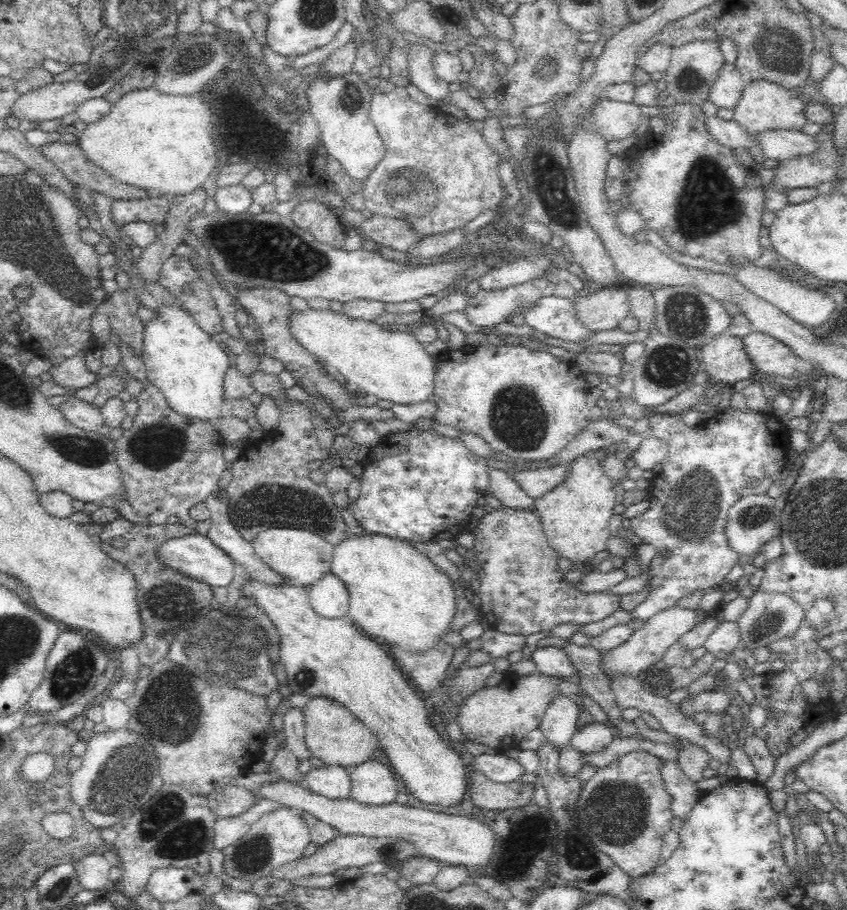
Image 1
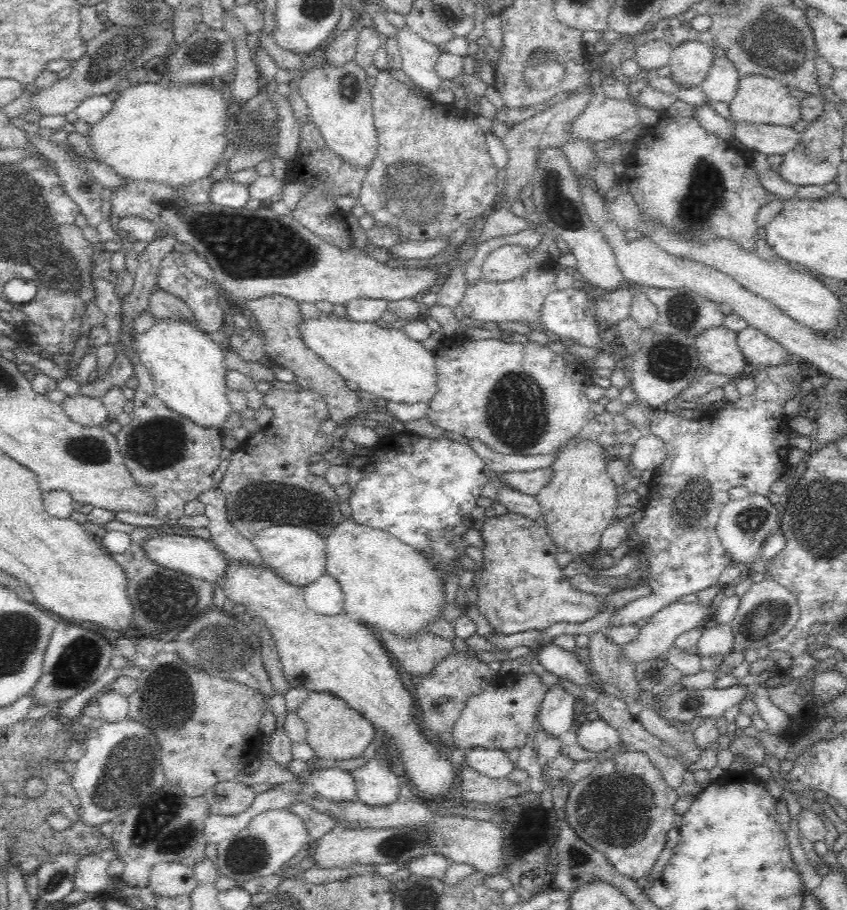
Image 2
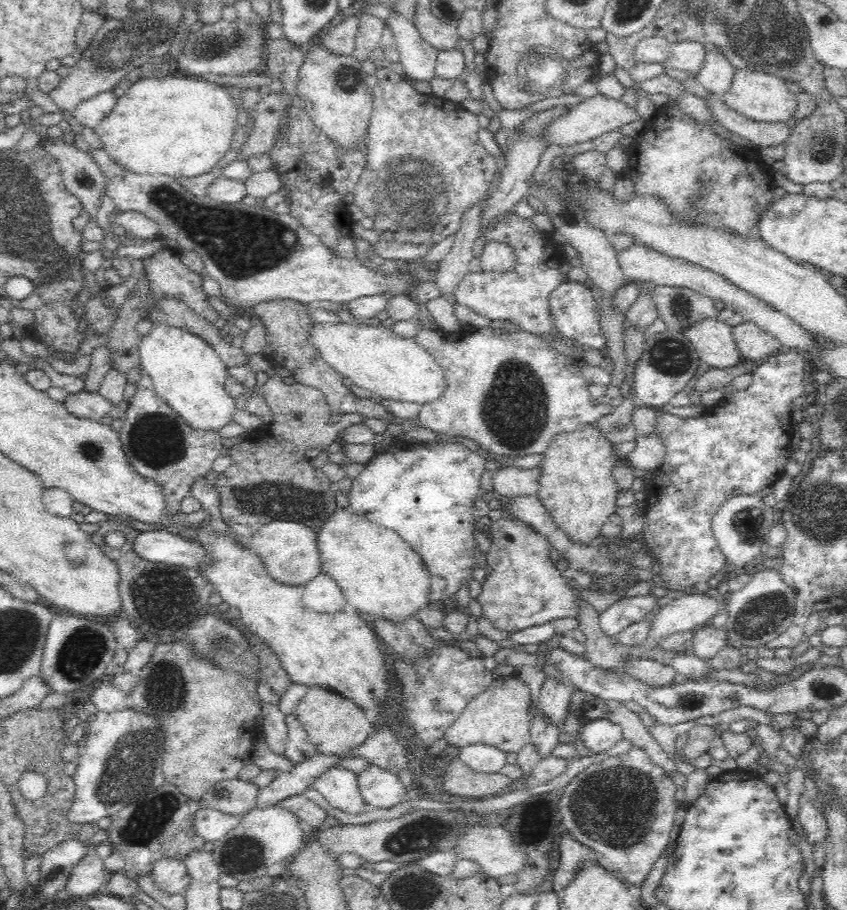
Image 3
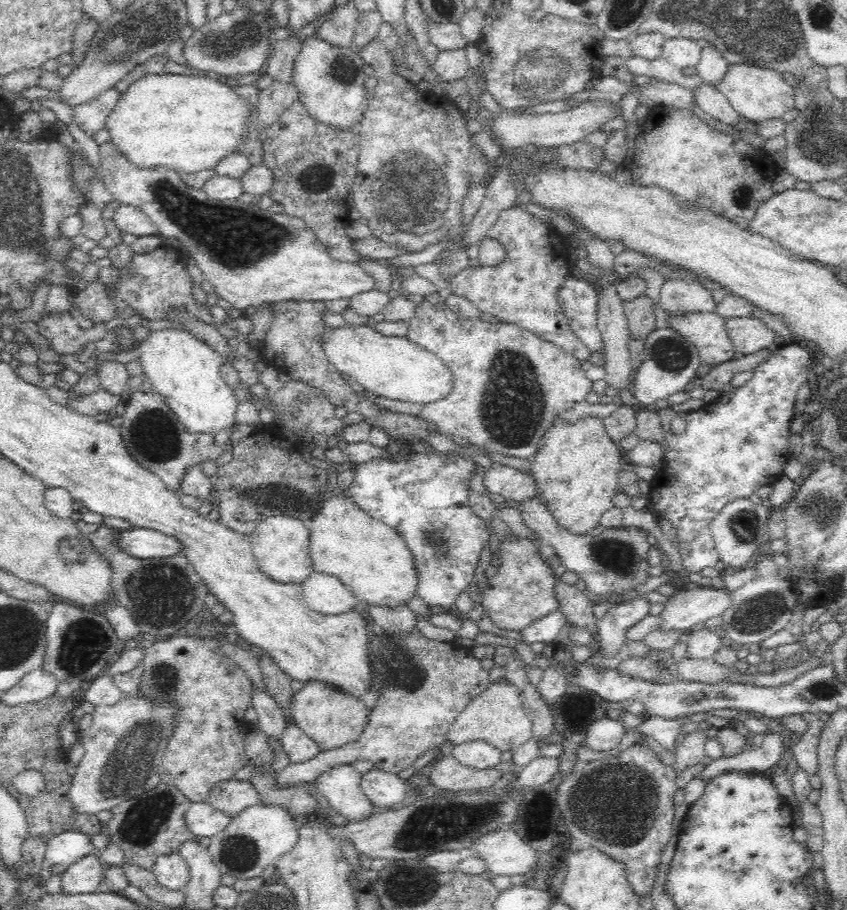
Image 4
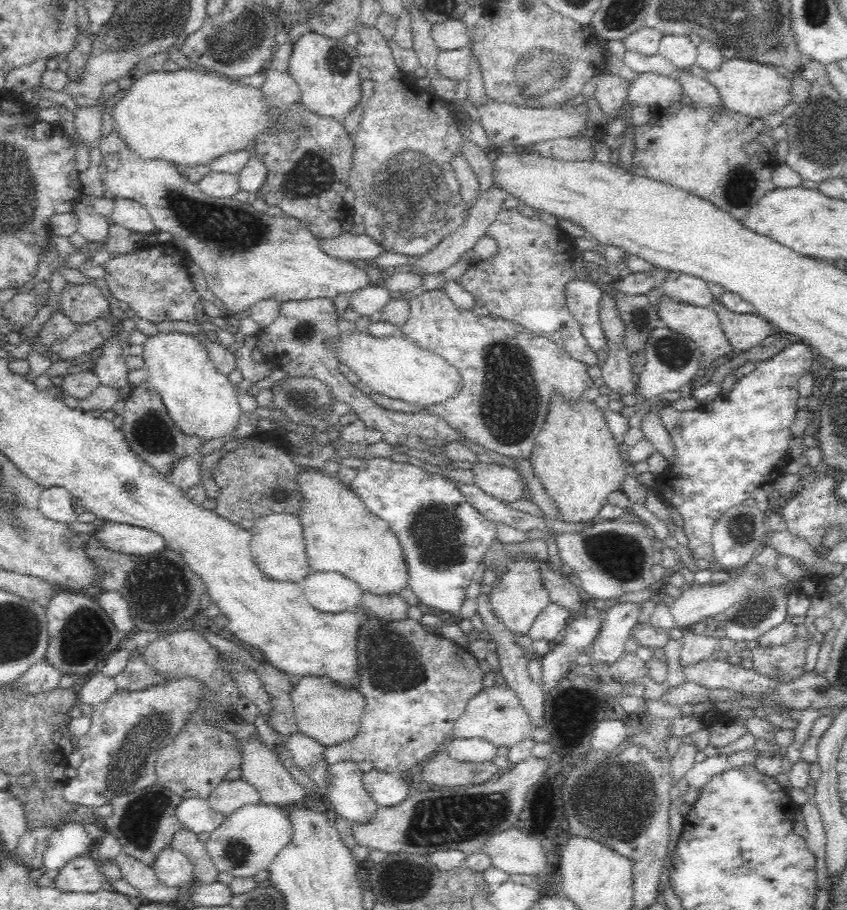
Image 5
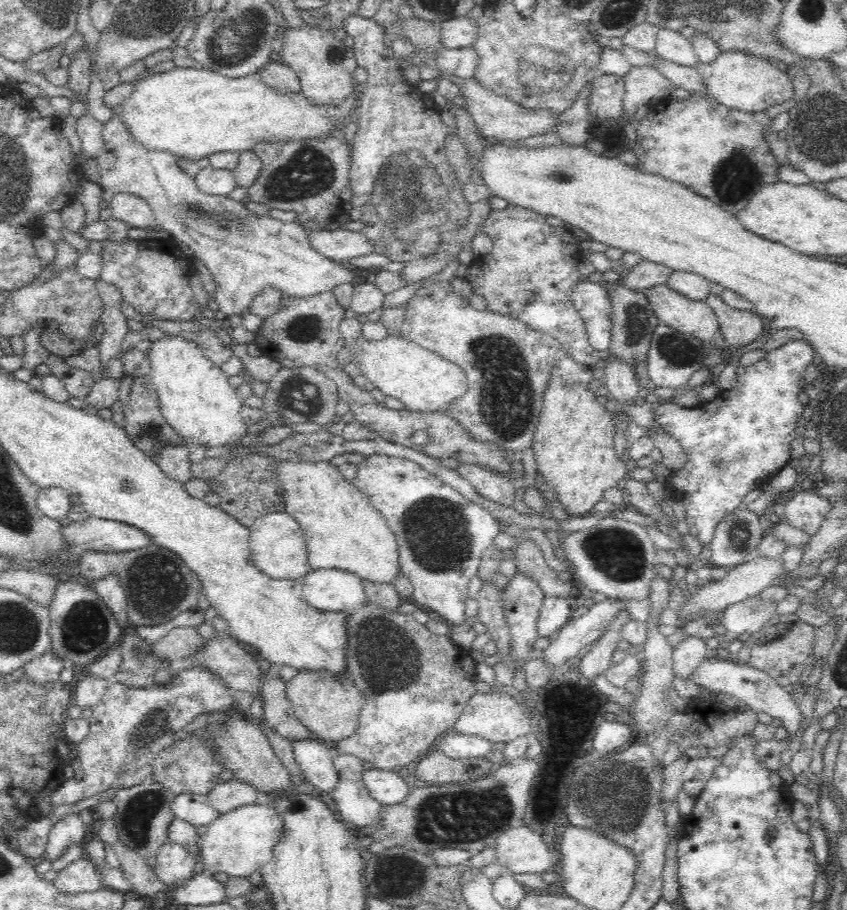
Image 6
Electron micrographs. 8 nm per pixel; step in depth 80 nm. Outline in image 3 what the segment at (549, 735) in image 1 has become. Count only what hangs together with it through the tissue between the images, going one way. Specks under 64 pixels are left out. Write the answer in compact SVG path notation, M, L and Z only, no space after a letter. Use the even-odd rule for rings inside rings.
M545 678L541 686L538 703L550 723L560 727L563 718L567 715L569 700L573 687L567 681L560 682L558 678Z

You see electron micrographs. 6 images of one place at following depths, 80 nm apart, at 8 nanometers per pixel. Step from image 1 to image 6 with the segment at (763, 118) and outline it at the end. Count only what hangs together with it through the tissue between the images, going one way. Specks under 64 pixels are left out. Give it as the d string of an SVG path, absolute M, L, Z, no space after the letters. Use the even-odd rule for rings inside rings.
M721 50L712 62L698 63L695 70L708 96L744 112L768 111L770 105L784 103L794 96L794 85L786 73L773 66L771 60L743 50Z

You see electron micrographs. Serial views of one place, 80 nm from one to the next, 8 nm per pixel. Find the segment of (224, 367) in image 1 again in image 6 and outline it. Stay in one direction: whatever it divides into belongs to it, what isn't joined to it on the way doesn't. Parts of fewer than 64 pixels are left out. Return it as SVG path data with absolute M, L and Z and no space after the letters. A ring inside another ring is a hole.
M166 335L151 342L146 354L150 359L150 382L156 391L160 412L187 448L194 444L206 448L228 446L240 442L249 433L241 417L244 403L236 388L228 383L228 377L220 367L210 362L195 342Z

